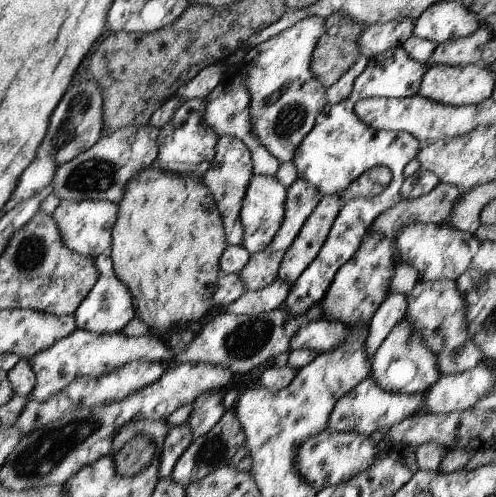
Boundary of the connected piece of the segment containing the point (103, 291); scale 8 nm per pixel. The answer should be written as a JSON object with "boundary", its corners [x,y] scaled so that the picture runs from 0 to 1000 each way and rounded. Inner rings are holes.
{"boundary":[[[208,509],[190,523],[198,543],[196,573],[181,584],[179,598],[157,616],[149,640],[155,644],[155,662],[190,668],[192,672],[228,672],[246,668],[246,660],[276,636],[270,608],[258,575],[234,555],[226,519],[220,509]]]}

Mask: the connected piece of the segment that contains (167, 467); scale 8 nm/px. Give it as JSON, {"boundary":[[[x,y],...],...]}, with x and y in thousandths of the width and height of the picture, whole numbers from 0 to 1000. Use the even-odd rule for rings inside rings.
{"boundary":[[[379,849],[365,857],[351,857],[341,865],[327,901],[319,946],[321,964],[339,962],[339,958],[347,956],[355,930],[391,883],[393,879],[387,875]]]}

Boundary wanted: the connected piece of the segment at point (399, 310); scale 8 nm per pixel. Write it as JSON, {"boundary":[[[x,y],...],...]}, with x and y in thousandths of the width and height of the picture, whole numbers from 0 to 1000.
{"boundary":[[[786,588],[778,606],[762,616],[758,632],[746,644],[738,682],[738,712],[746,716],[746,726],[754,722],[754,712],[768,702],[770,688],[778,686],[778,676],[794,664],[794,656],[806,652],[810,640],[817,640],[821,614],[819,594]]]}

